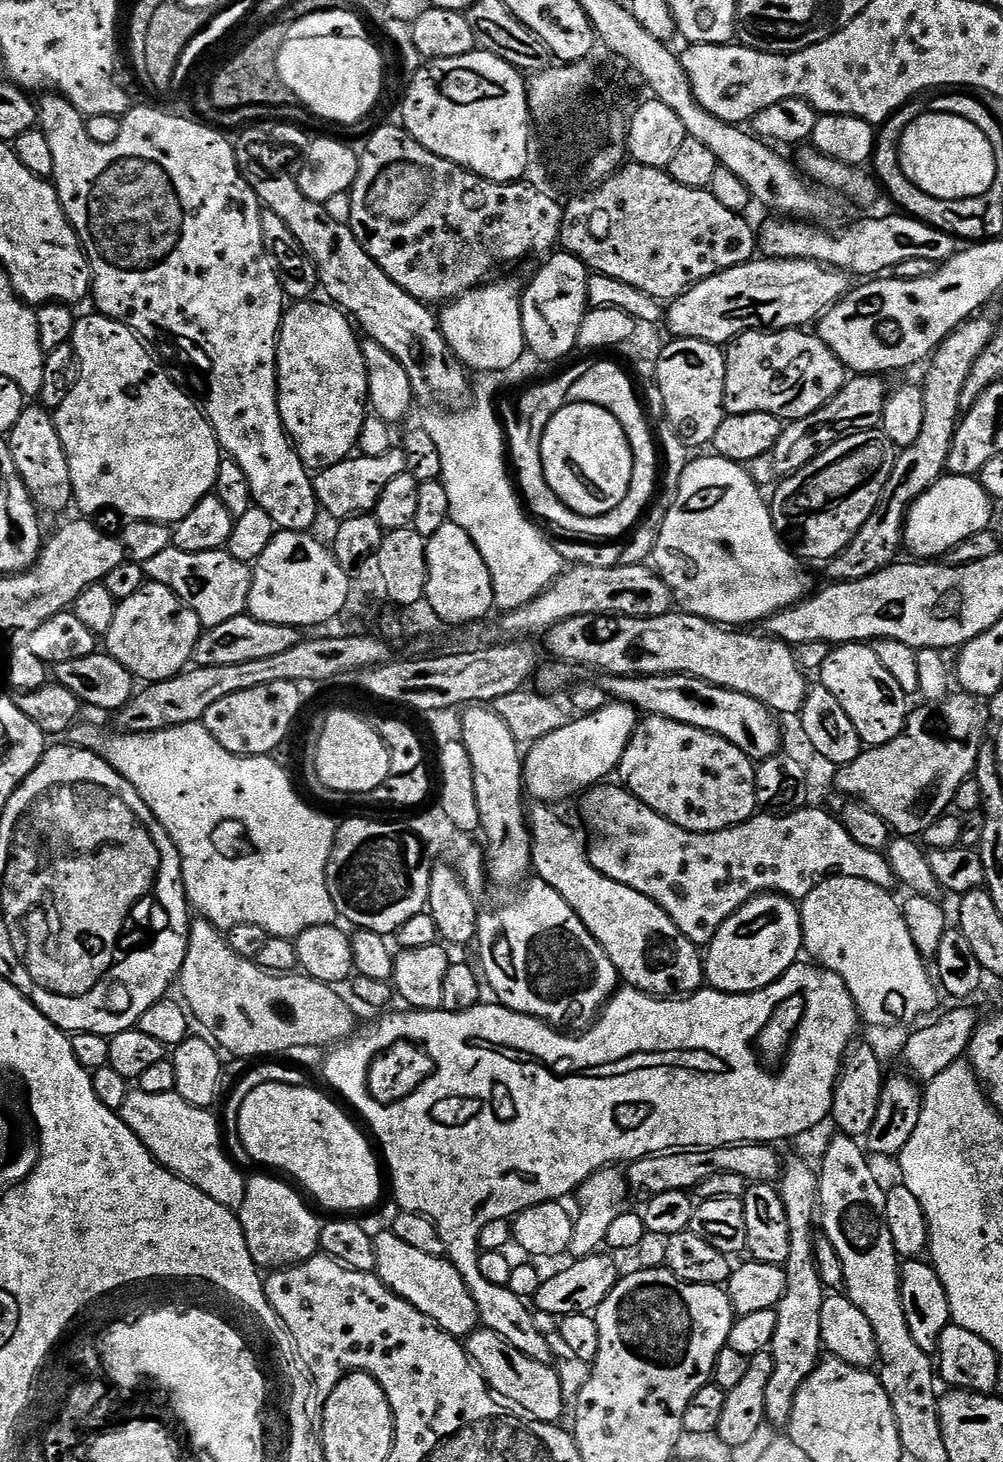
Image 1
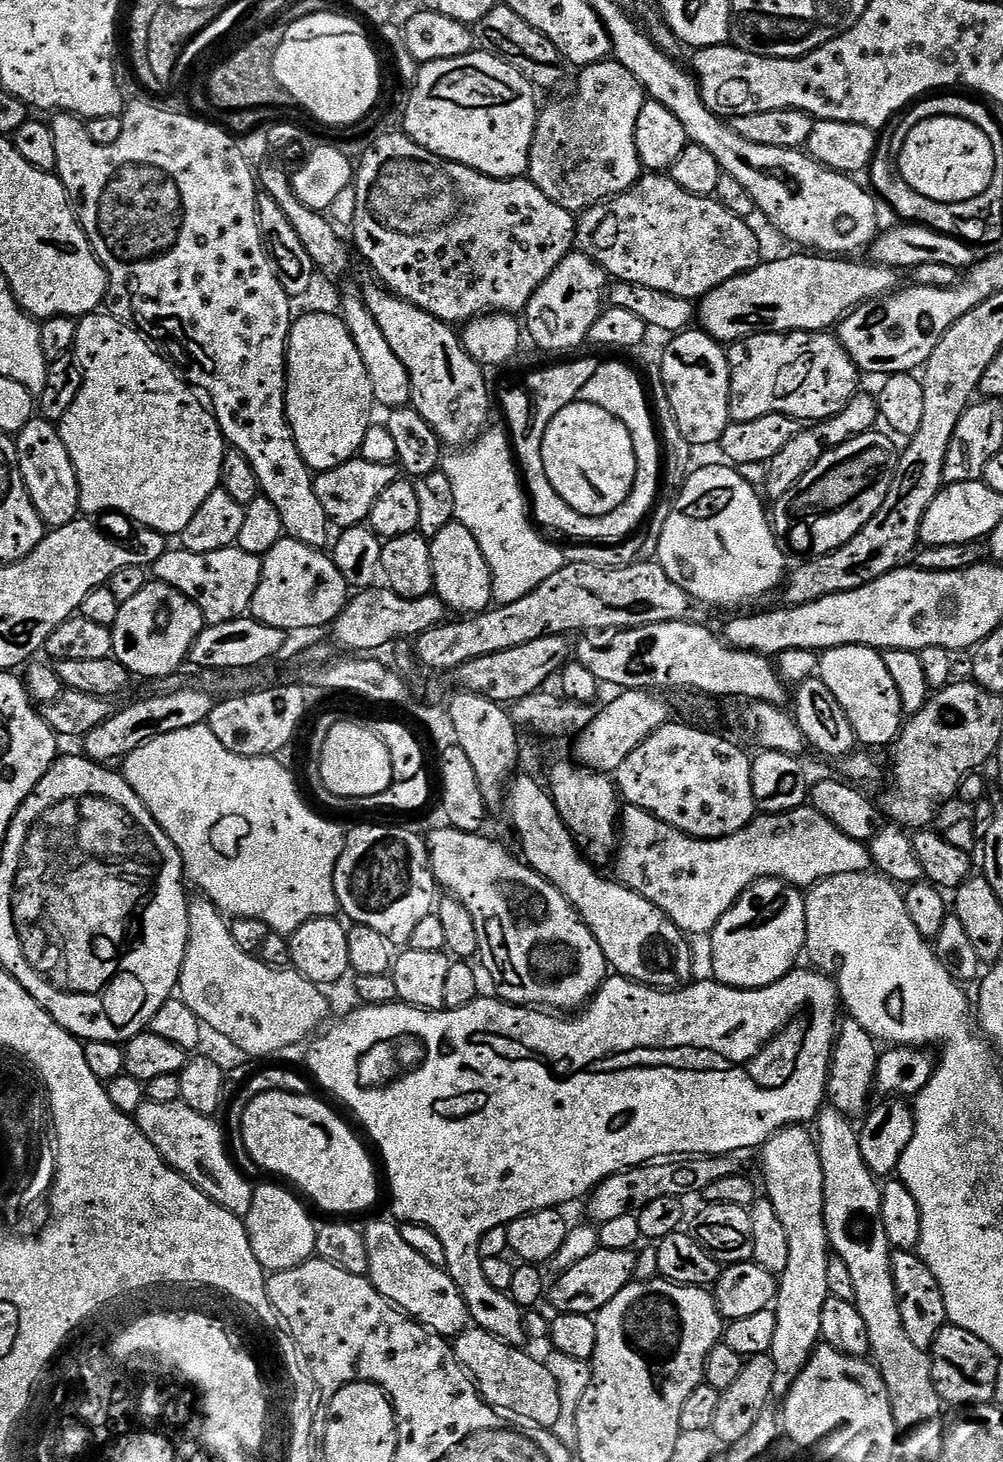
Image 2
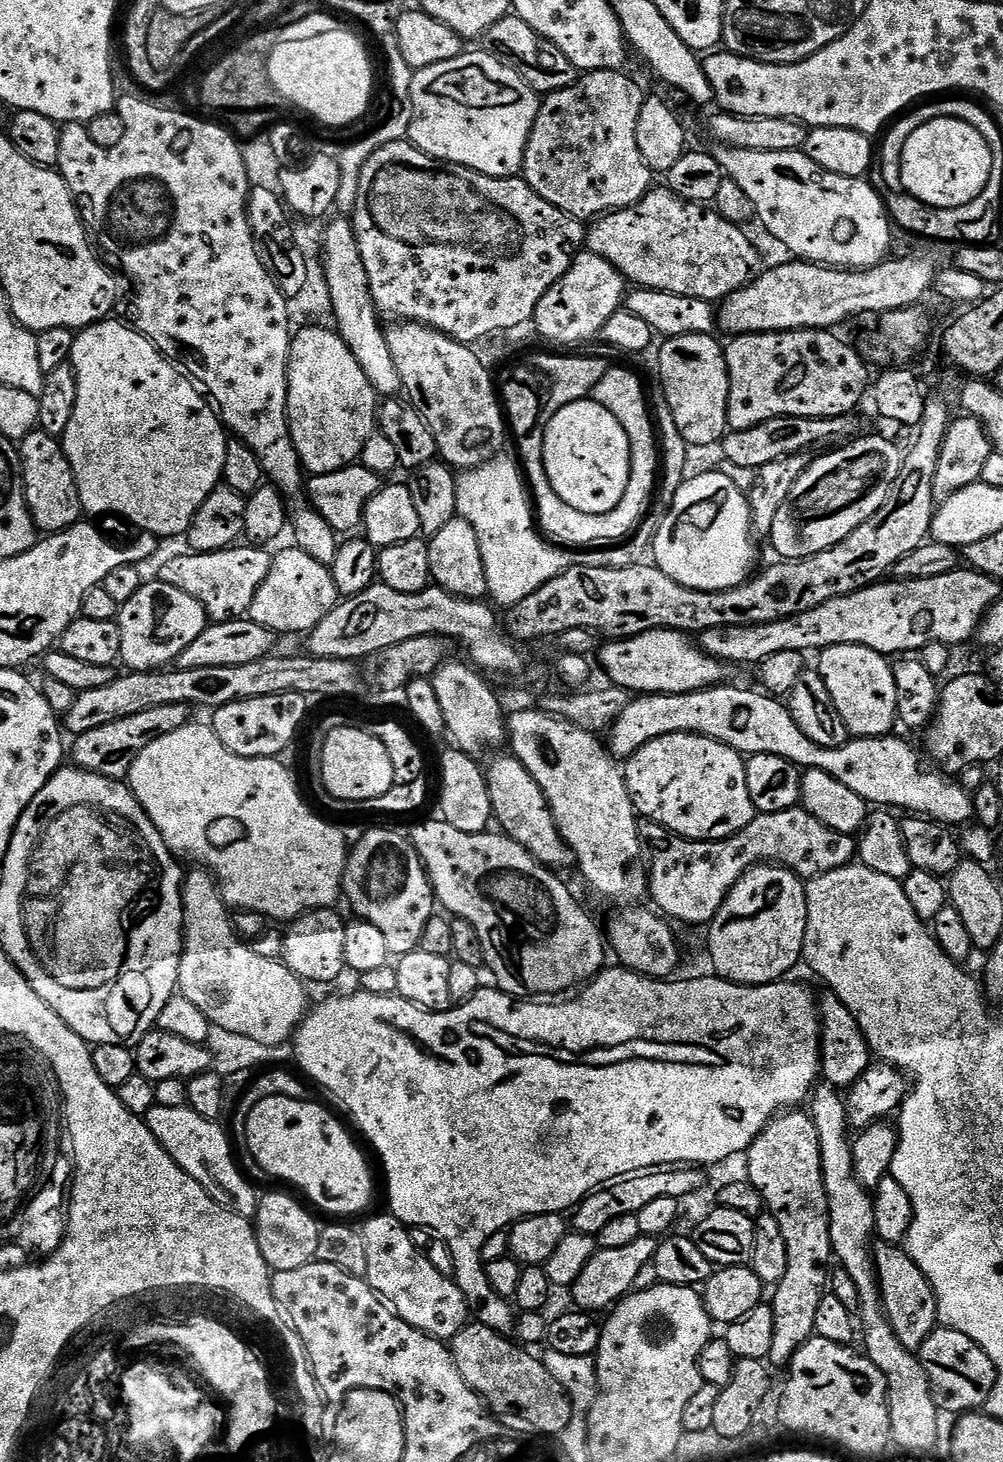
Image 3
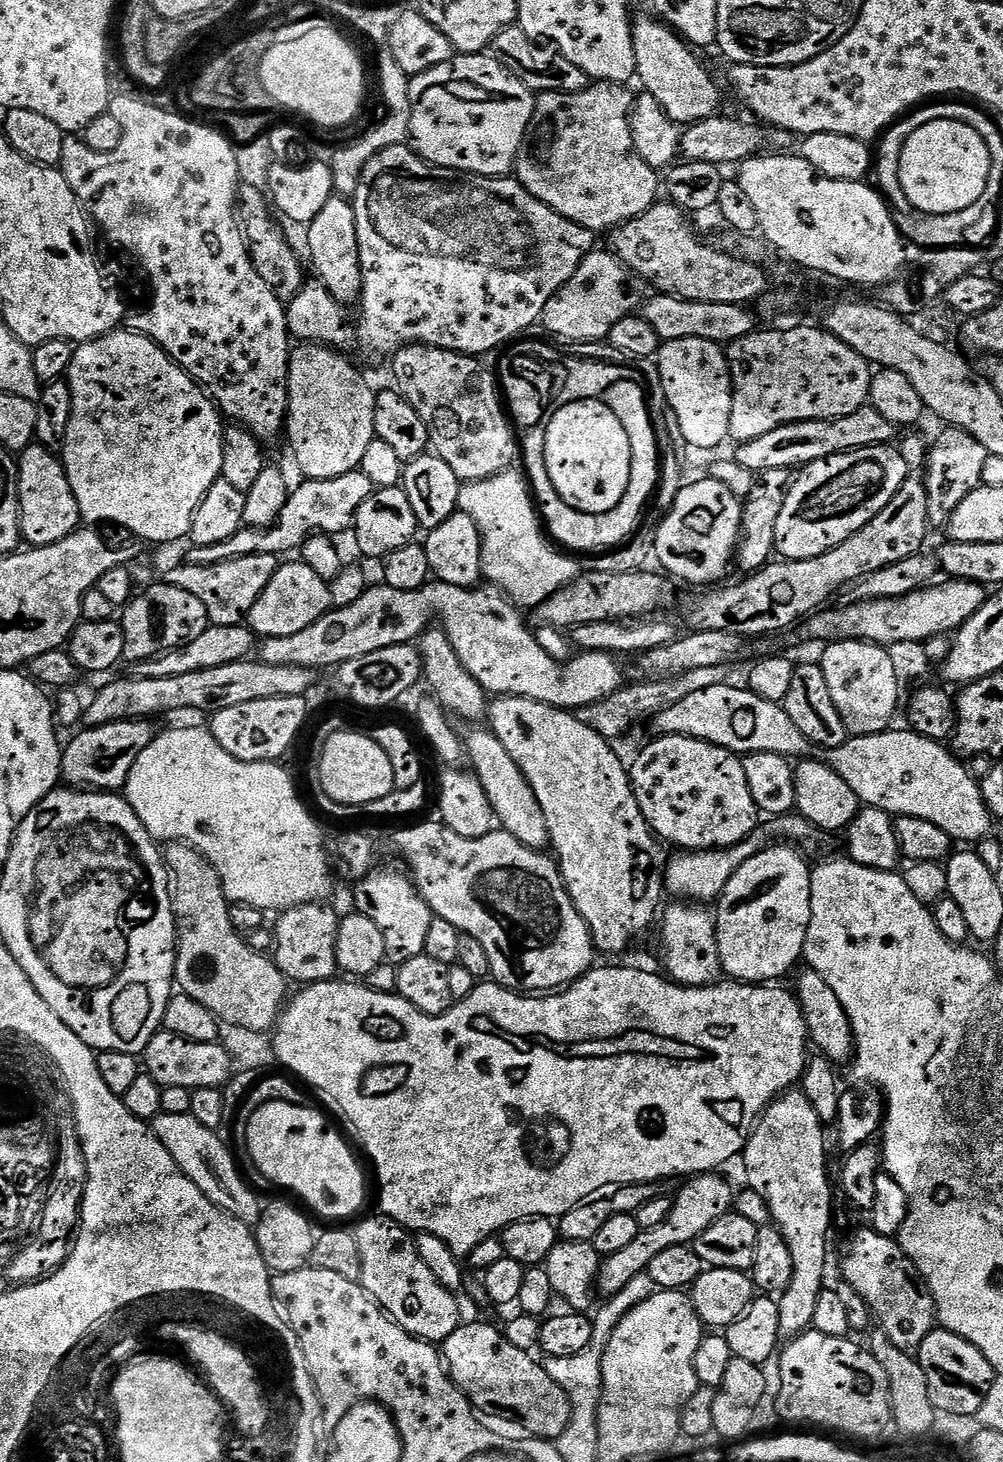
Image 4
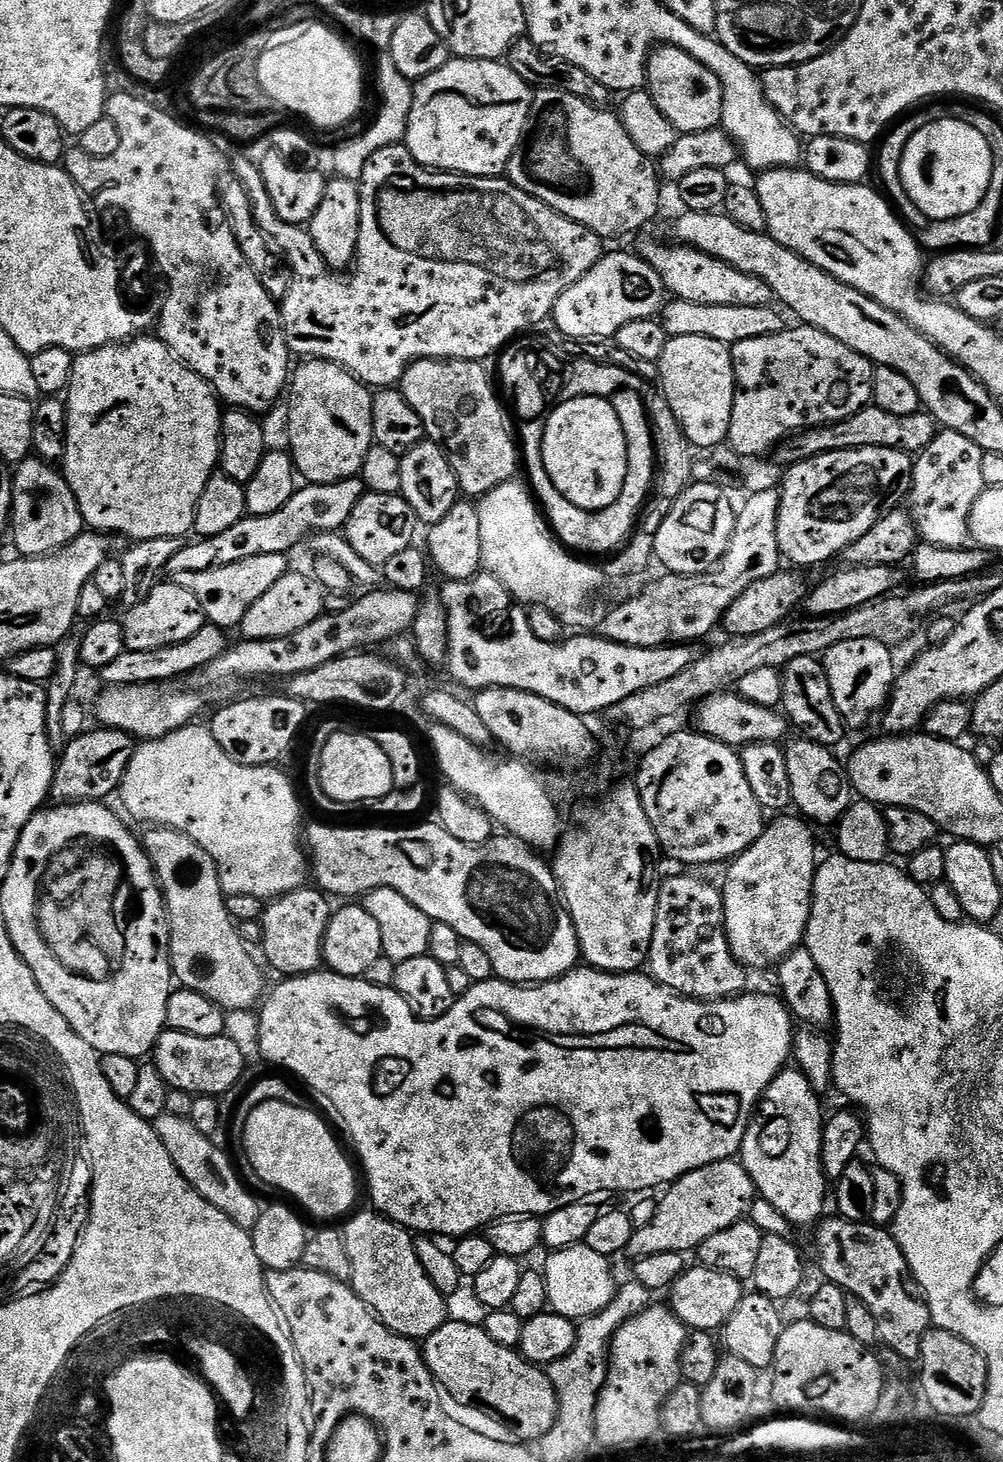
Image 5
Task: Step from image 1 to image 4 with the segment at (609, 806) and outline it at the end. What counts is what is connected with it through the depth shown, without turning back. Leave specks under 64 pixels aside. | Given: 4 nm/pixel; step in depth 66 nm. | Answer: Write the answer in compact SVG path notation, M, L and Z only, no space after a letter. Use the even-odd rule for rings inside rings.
M789 814L778 816L767 821L768 825L757 827L752 835L747 836L742 842L738 842L732 848L709 848L706 852L689 852L687 850L677 851L676 857L672 861L665 863L662 868L662 888L668 892L672 898L679 898L684 902L715 902L720 899L722 890L726 882L754 854L758 854L762 849L769 847L772 842L791 842L796 846L805 846L818 836L817 829L813 828L803 816L799 814Z

